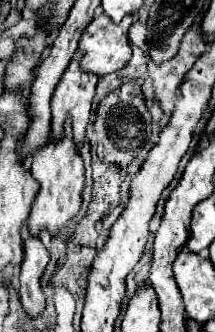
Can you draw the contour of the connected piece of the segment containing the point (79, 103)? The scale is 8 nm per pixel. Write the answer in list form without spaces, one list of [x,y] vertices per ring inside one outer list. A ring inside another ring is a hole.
[[[79,56],[71,60],[51,100],[51,142],[59,142],[65,134],[65,120],[71,118],[73,142],[79,146],[85,140],[85,128],[91,116],[91,100],[95,96],[97,76],[79,70]]]

